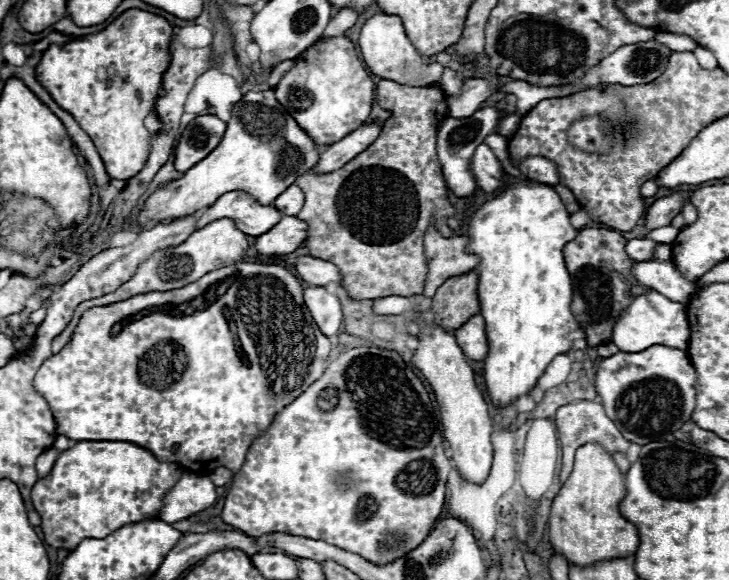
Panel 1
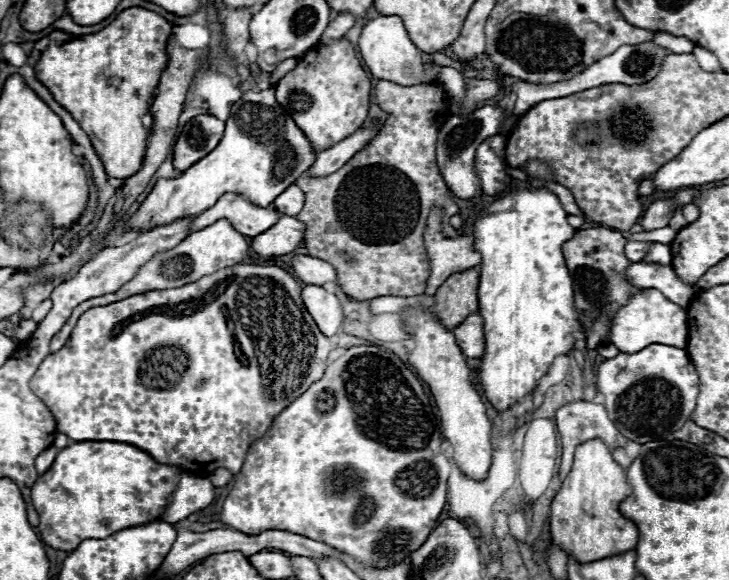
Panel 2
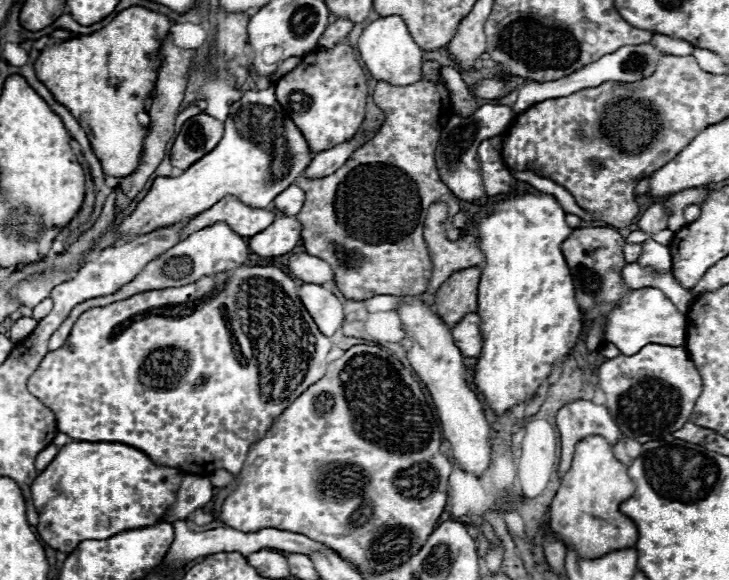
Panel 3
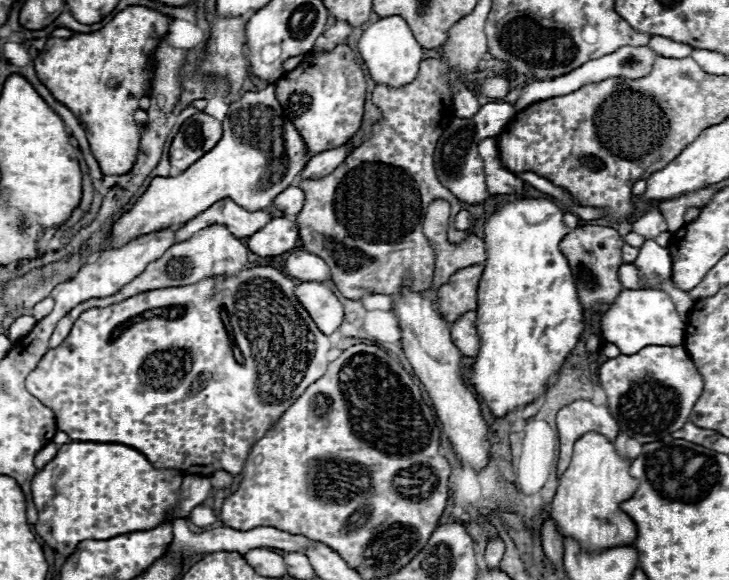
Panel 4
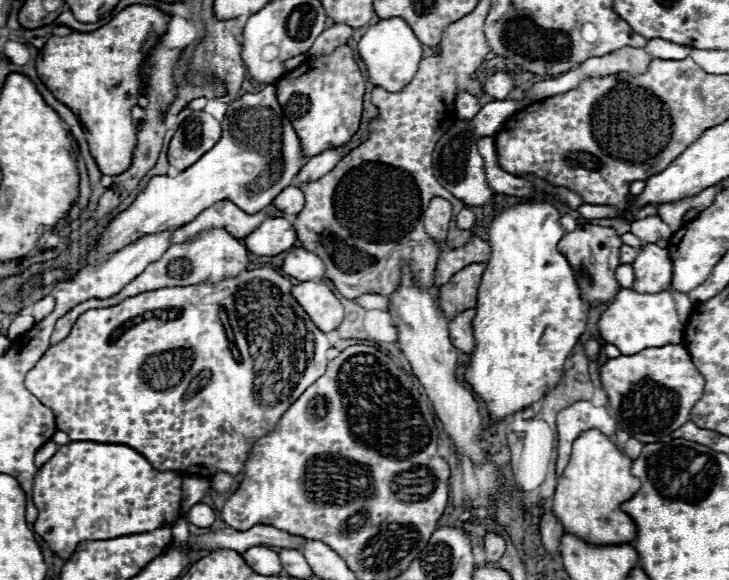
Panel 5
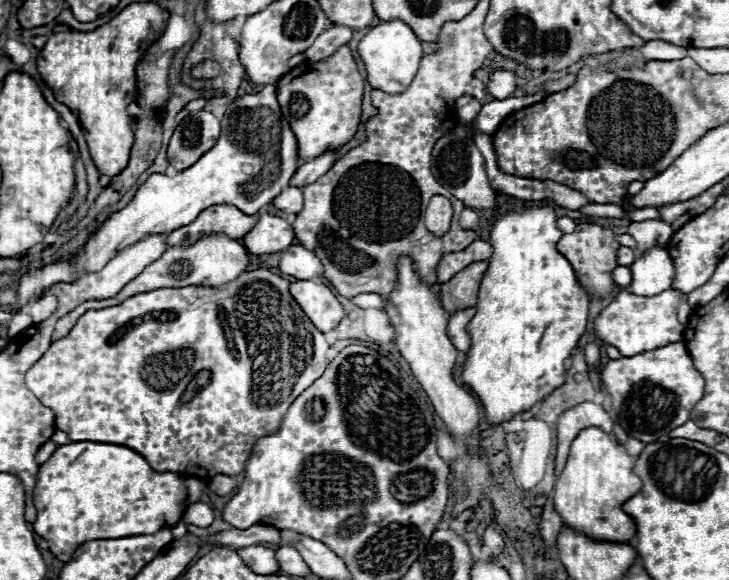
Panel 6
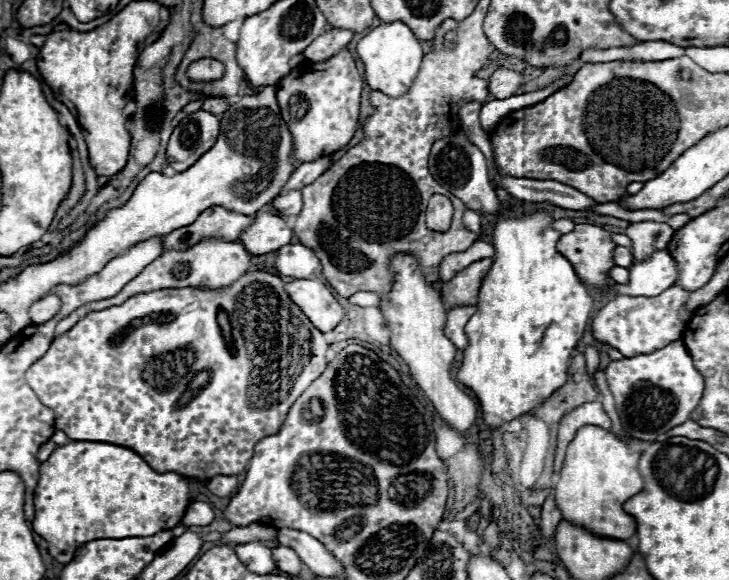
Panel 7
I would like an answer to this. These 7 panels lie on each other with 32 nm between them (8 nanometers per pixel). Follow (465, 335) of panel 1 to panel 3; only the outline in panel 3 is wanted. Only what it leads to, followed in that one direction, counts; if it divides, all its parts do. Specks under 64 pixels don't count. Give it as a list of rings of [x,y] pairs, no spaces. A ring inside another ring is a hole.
[[[470,312],[458,324],[452,326],[452,336],[456,340],[456,346],[468,358],[476,358],[482,350],[482,336],[478,330],[478,322],[480,322],[478,314]]]

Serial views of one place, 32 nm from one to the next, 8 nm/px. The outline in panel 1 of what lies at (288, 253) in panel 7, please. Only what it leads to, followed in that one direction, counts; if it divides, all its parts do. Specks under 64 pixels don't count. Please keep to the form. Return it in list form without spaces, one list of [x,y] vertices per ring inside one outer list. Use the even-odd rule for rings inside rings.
[[[298,256],[294,266],[296,266],[298,278],[310,286],[326,286],[330,282],[340,284],[338,268],[326,260],[312,258],[312,256]]]

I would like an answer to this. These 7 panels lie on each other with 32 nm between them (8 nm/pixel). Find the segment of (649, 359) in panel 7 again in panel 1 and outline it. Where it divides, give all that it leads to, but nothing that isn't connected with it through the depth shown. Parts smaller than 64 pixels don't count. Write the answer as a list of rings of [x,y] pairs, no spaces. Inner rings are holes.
[[[650,346],[644,352],[618,352],[610,358],[604,358],[598,364],[596,372],[596,390],[602,396],[602,404],[606,414],[616,422],[620,432],[640,446],[648,442],[660,442],[668,434],[680,430],[684,422],[690,420],[690,414],[696,406],[696,372],[690,364],[690,358],[684,350],[668,348],[668,346]]]

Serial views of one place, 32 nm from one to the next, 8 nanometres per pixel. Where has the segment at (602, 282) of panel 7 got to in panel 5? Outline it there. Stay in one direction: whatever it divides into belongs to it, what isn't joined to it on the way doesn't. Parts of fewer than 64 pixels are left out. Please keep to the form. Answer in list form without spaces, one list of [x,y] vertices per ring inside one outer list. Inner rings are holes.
[[[580,224],[574,232],[566,234],[560,240],[558,250],[568,258],[576,274],[580,292],[588,304],[608,302],[618,294],[620,284],[614,278],[614,270],[620,266],[620,246],[622,246],[620,236],[612,228],[592,226],[592,224]]]

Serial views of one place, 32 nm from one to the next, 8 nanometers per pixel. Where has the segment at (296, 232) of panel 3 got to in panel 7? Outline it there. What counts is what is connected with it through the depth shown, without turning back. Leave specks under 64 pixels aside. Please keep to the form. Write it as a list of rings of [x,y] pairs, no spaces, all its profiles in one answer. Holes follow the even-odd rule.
[[[256,212],[254,220],[246,230],[240,234],[240,242],[252,254],[268,254],[292,240],[292,230],[280,216],[268,212]]]

